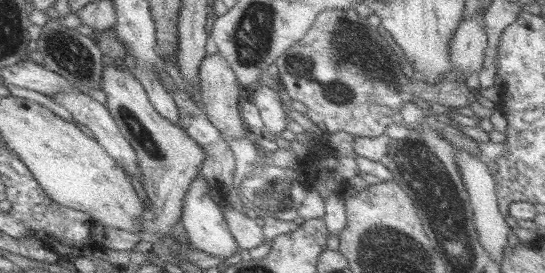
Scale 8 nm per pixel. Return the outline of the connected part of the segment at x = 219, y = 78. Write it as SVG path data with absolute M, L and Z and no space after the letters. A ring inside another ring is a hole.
M210 54L204 56L197 71L199 77L200 102L203 105L203 114L219 133L224 133L227 139L237 139L248 137L250 133L244 128L239 114L238 100L240 88L236 83L234 74L230 71L228 64L220 54Z

